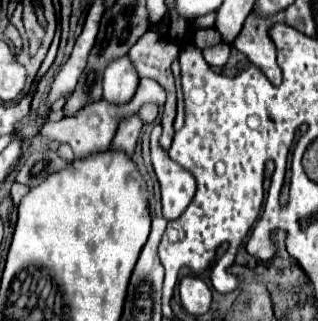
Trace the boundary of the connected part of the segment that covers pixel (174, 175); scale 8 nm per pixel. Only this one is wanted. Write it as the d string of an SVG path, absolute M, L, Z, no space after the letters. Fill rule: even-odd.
M155 125L151 131L151 161L155 167L155 175L161 183L163 197L163 217L167 221L177 219L189 205L195 193L195 181L189 171L169 159L167 151L159 145L161 125Z

